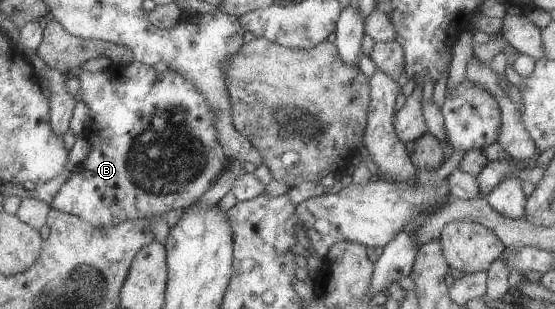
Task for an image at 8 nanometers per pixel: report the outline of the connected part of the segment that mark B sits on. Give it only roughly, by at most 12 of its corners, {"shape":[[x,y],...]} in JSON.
{"shape":[[135,60],[77,70],[90,151],[50,202],[180,212],[227,158],[210,104]]}

